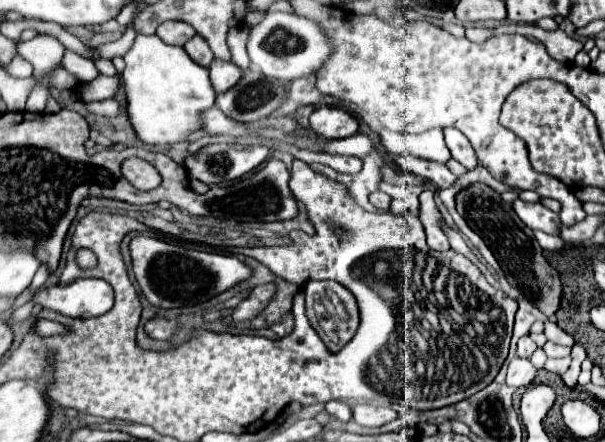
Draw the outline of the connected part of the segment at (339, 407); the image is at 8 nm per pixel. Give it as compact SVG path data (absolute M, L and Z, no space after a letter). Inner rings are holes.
M327 402L325 404L325 410L331 416L335 416L337 420L343 420L343 422L349 422L351 420L351 408L345 402Z

